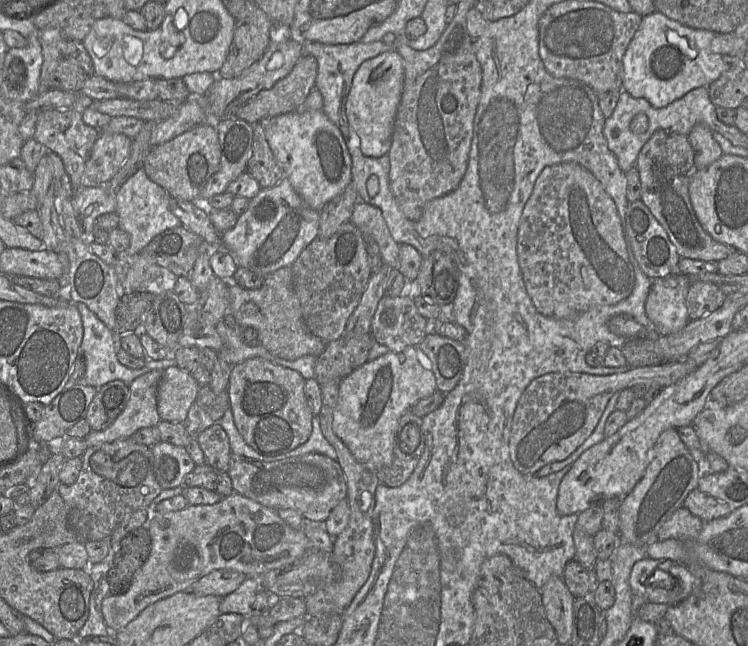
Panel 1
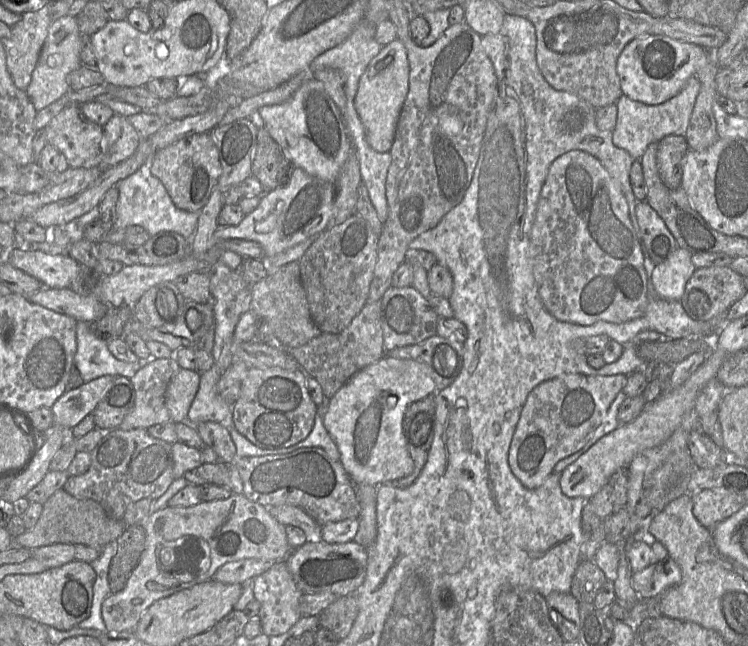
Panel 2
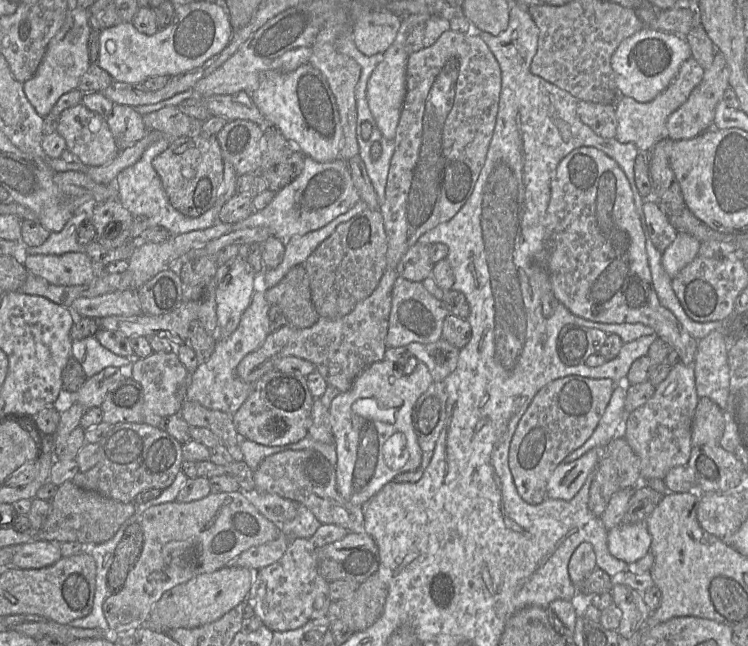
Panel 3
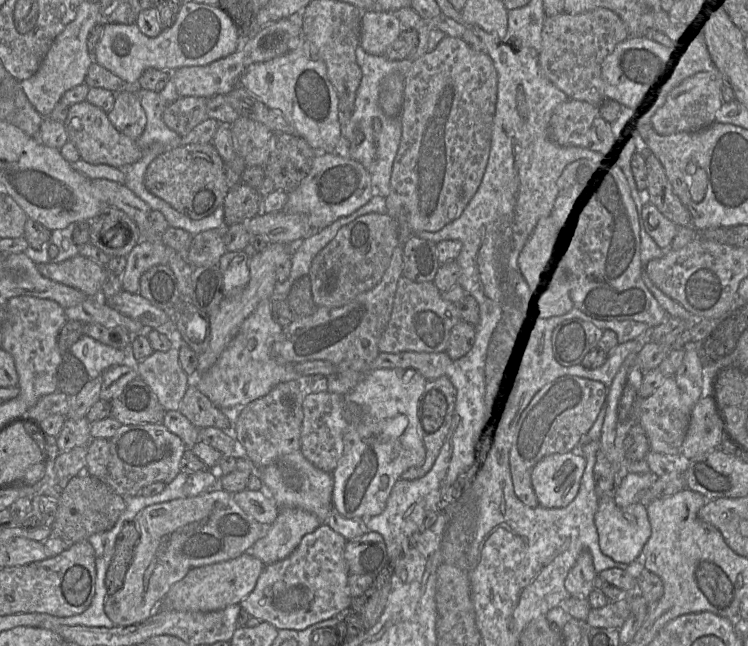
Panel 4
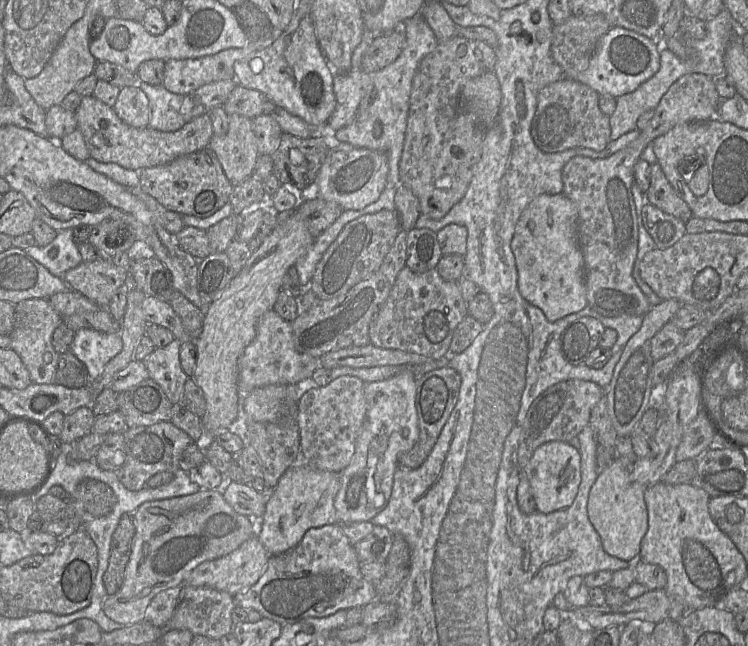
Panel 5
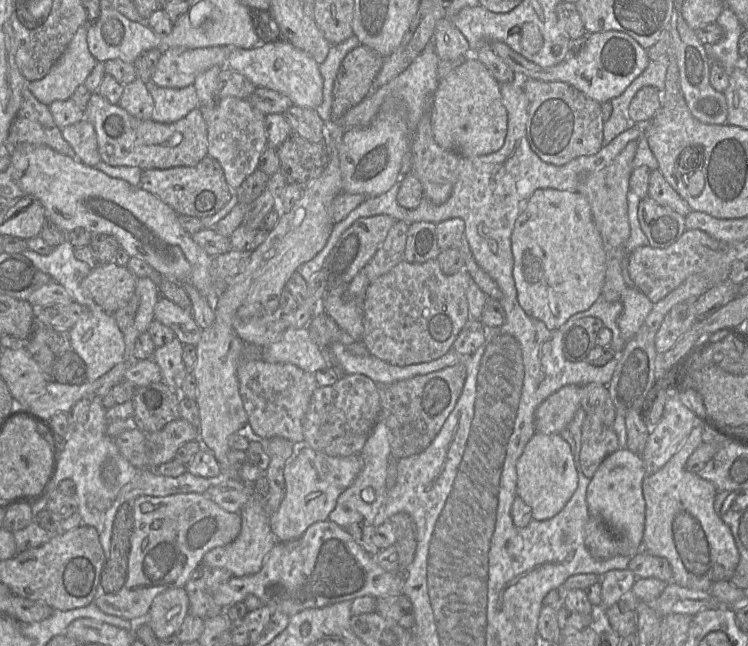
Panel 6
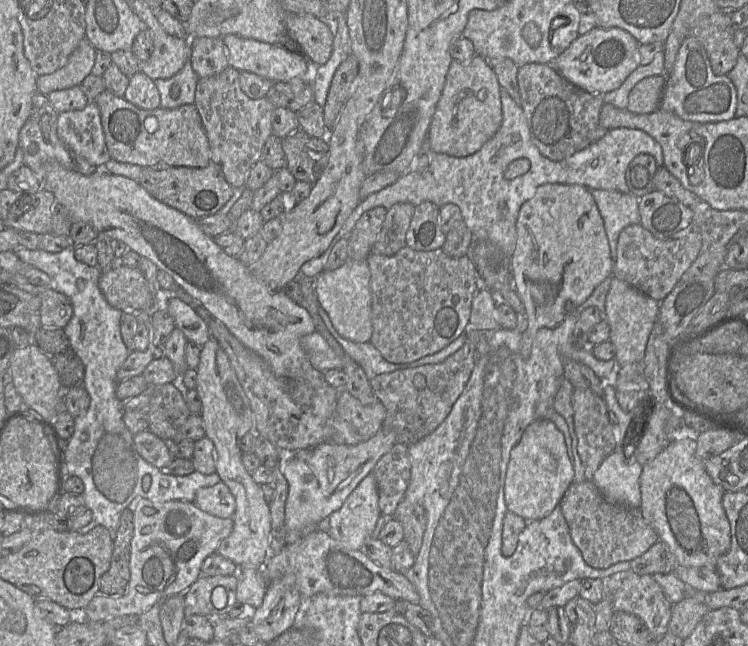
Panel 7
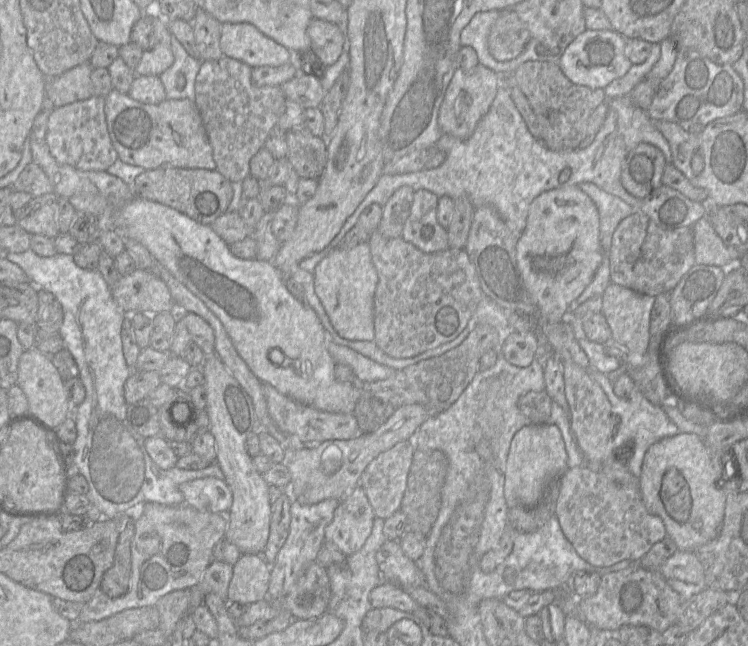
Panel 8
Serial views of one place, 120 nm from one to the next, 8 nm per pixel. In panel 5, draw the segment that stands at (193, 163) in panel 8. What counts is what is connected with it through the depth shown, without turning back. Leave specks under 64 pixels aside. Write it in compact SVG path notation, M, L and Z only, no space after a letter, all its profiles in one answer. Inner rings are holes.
M93 95L82 97L74 113L77 129L83 135L90 158L103 163L116 163L135 171L164 165L182 155L201 150L208 146L214 135L209 113L186 122L180 129L173 132L162 132L149 127L143 129L131 127L117 116L113 107L106 105Z

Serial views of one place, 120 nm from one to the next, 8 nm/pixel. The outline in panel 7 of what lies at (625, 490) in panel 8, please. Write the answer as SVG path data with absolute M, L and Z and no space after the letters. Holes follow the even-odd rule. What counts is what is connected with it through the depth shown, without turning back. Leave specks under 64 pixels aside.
M593 481L573 482L559 506L574 544L592 568L606 569L619 562L631 562L659 541L658 534L644 521L640 508L631 509L609 502Z

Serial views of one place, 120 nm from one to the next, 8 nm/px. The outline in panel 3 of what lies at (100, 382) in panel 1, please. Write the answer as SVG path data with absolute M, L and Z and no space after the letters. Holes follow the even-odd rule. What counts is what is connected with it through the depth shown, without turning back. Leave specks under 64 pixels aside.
M94 336L72 340L71 356L81 364L87 378L93 377L107 367L128 370L133 360L112 353Z

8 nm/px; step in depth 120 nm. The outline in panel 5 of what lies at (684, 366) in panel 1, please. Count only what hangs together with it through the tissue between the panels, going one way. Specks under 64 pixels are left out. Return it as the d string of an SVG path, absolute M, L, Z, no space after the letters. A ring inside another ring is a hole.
M580 379L559 382L543 392L530 406L523 422L517 453L520 466L520 481L517 488L517 502L522 513L529 515L536 511L536 503L524 468L534 451L551 441L568 442L589 424L592 408L605 395L598 384Z

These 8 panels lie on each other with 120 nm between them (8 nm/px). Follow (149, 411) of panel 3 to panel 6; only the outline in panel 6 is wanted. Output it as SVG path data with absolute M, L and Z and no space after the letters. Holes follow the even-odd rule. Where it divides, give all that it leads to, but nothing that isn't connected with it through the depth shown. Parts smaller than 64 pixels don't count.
M177 338L160 347L156 347L152 359L160 367L162 381L172 390L180 393L181 385L187 375L182 359L183 344Z

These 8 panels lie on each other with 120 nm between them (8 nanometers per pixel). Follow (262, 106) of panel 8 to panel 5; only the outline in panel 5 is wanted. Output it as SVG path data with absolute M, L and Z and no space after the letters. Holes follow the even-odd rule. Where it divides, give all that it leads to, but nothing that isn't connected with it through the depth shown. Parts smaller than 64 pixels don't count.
M228 114L229 127L224 135L213 135L208 147L213 150L233 187L249 178L259 155L252 119Z

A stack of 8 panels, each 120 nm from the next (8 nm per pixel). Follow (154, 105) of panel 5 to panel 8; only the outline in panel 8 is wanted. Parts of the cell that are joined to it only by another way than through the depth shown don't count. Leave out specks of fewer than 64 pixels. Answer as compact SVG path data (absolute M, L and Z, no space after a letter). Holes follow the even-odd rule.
M171 34L173 64L159 75L166 93L166 99L195 101L195 80L201 67L201 60L187 53L183 45Z

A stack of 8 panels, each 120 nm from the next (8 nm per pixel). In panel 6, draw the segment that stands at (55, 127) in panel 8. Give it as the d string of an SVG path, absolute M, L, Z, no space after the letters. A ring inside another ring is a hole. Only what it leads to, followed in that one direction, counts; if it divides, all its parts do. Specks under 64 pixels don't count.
M87 119L62 128L61 133L81 162L95 167L101 161L95 129Z

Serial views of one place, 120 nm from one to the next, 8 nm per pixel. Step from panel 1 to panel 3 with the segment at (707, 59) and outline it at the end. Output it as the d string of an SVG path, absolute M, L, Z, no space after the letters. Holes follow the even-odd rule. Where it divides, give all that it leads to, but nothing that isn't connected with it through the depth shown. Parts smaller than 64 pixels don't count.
M644 27L624 39L611 57L619 94L641 103L652 101L670 85L682 63L690 57L691 49L684 37Z

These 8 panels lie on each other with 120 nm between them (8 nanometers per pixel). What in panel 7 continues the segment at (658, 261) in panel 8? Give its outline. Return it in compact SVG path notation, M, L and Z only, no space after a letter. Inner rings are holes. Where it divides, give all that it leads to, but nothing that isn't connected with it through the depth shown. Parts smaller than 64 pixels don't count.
M692 222L667 239L658 239L641 224L625 227L618 237L612 276L660 302L697 259L702 247L699 227Z

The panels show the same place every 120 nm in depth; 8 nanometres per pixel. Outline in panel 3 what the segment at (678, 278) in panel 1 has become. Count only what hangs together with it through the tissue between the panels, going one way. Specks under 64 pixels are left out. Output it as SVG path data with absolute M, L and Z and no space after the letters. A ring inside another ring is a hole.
M677 233L675 240L662 254L662 266L671 279L698 256L700 244L687 233Z

